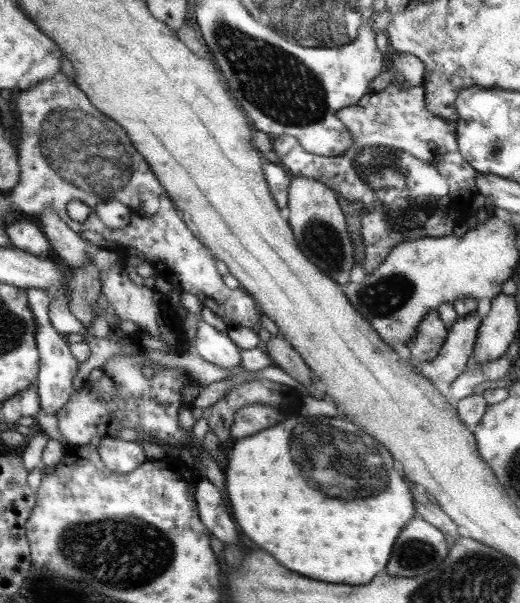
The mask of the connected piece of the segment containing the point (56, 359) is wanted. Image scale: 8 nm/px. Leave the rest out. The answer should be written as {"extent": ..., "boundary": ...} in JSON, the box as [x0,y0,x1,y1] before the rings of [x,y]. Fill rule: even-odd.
{"extent":[24,287,79,415],"boundary":[[[26,287],[24,292],[26,292],[28,306],[33,314],[35,328],[37,328],[34,335],[38,351],[38,372],[35,376],[35,385],[38,393],[39,409],[44,414],[53,415],[68,400],[69,394],[74,391],[74,388],[72,388],[72,376],[76,374],[76,367],[79,362],[72,357],[68,349],[68,342],[50,324],[47,314],[51,299],[48,298],[46,289]]]}

